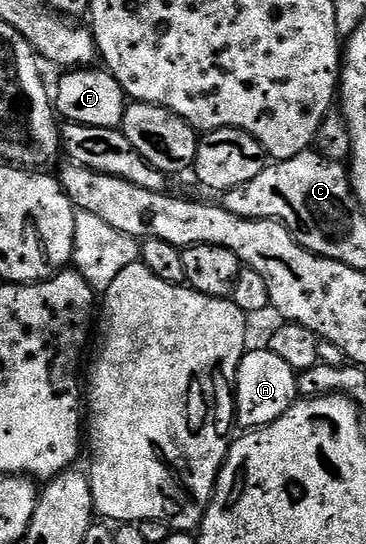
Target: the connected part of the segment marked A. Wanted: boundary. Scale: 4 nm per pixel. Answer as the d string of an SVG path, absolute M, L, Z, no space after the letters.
M267 347L249 348L236 369L234 382L235 420L238 422L239 428L244 431L251 431L277 421L298 400L297 376L296 370L290 367L290 363L278 359L278 355L271 353Z

